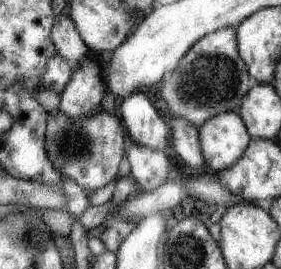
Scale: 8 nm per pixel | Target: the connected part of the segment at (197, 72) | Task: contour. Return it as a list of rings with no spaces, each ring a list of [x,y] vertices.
[[[229,26],[219,28],[198,39],[179,60],[177,67],[159,85],[163,85],[161,95],[168,105],[169,113],[188,119],[198,129],[206,119],[217,115],[219,112],[229,110],[237,112],[243,96],[255,84],[256,79],[251,77],[247,66],[239,55],[236,28]]]

